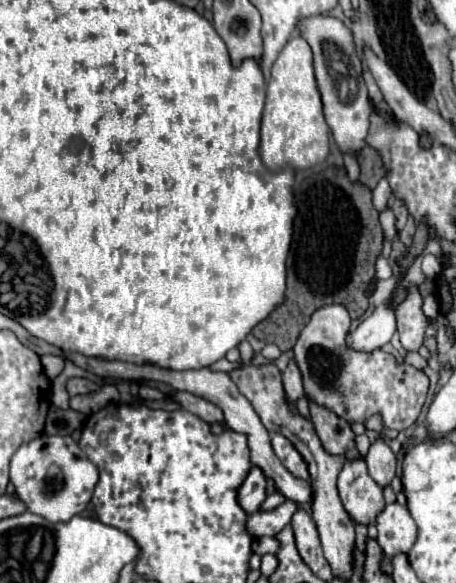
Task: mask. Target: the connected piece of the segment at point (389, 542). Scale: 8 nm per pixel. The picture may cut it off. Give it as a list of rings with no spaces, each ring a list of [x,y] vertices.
[[[398,502],[386,504],[376,518],[378,544],[382,546],[386,558],[396,556],[398,552],[408,552],[416,542],[416,524],[406,506]]]

